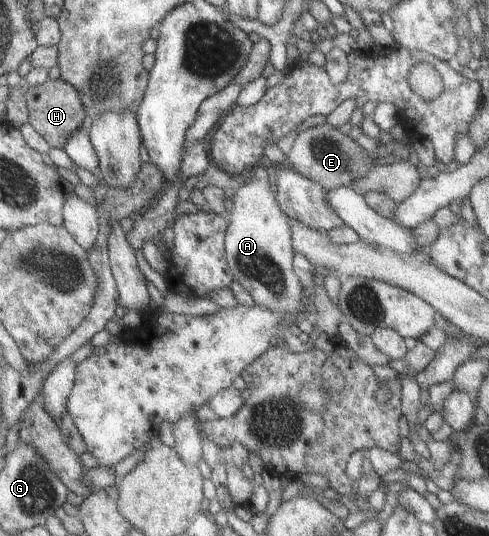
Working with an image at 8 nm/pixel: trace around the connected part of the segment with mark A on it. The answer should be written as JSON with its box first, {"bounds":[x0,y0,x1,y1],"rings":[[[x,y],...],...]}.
{"bounds":[224,165,306,315],"rings":[[[257,165],[253,169],[243,173],[247,177],[244,186],[234,190],[231,197],[231,210],[227,212],[226,229],[224,234],[224,257],[231,271],[233,281],[237,281],[249,293],[255,305],[259,305],[266,311],[275,311],[279,315],[293,315],[306,309],[300,303],[302,296],[302,284],[295,276],[292,269],[294,252],[290,243],[290,230],[286,216],[279,210],[273,191],[267,180],[267,170],[263,165]]]}

